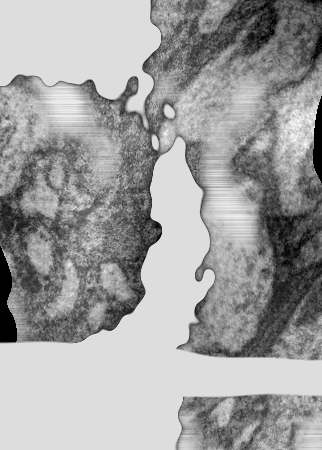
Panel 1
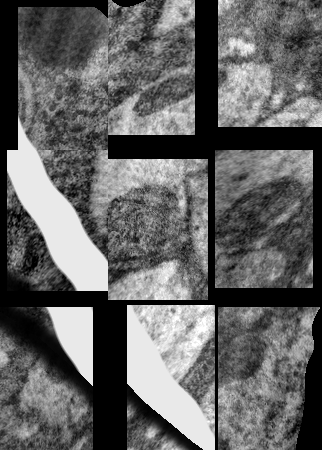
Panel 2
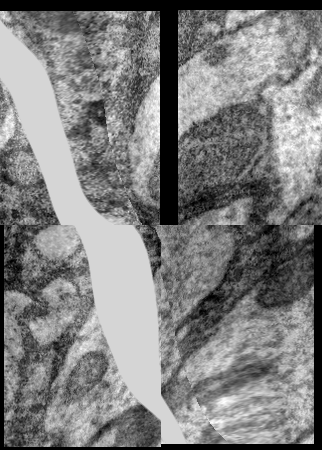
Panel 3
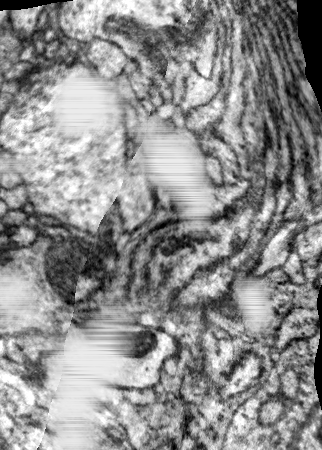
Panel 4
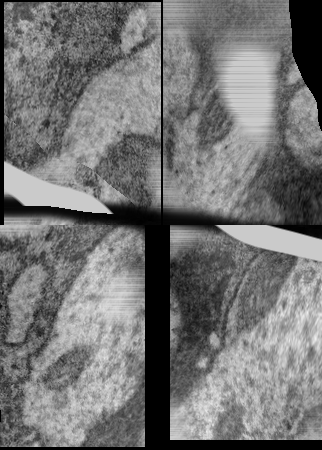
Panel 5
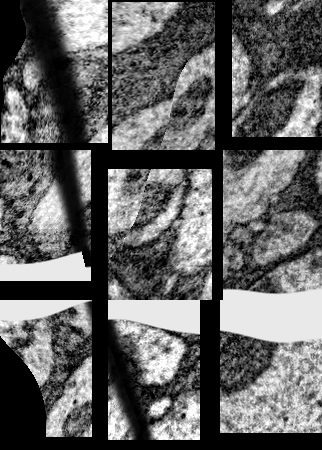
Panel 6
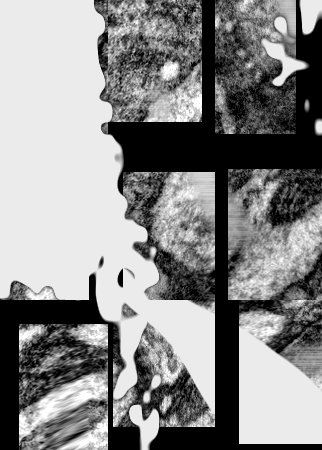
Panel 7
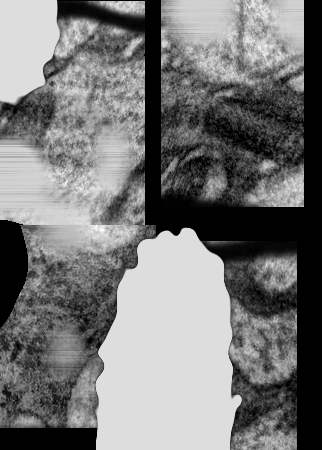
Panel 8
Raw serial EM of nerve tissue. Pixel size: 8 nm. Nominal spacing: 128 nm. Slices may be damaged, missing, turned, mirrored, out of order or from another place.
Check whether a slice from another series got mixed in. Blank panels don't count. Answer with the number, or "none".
4

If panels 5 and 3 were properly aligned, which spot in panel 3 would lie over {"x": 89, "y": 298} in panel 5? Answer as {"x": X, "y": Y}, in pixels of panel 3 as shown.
{"x": 96, "y": 335}

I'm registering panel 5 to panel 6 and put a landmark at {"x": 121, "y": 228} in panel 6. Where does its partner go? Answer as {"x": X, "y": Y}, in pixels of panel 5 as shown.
{"x": 127, "y": 158}

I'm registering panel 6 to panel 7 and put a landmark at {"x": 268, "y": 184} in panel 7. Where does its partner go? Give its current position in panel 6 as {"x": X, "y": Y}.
{"x": 192, "y": 173}

